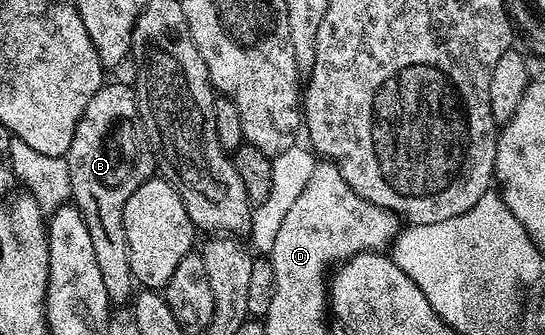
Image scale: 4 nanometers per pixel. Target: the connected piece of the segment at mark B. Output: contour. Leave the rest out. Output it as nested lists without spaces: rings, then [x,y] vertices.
[[[107,81],[100,91],[93,93],[93,101],[85,105],[85,113],[77,125],[77,133],[73,133],[73,145],[69,145],[65,158],[69,165],[71,199],[85,217],[85,225],[89,225],[89,237],[93,237],[93,253],[97,253],[97,269],[101,269],[101,277],[105,281],[105,293],[111,298],[112,304],[118,305],[127,298],[128,302],[133,295],[133,280],[129,265],[129,245],[123,224],[125,201],[129,201],[136,189],[157,171],[155,152],[147,143],[135,92],[128,84]]]

